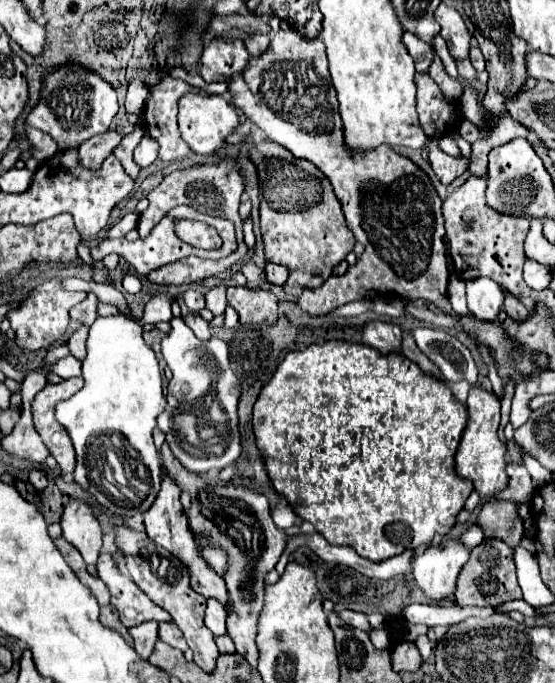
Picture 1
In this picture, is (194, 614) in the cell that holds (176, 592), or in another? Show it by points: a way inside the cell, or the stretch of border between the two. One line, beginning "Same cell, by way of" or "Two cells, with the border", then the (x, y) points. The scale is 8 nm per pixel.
Same cell, by way of (180, 608)

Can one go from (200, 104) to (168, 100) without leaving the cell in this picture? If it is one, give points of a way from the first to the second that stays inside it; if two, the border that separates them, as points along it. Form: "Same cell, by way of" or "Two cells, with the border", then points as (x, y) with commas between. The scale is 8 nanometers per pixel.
Two cells, with the border (191, 150), (181, 138), (179, 132), (177, 124), (179, 113), (178, 101), (186, 93), (206, 93)

